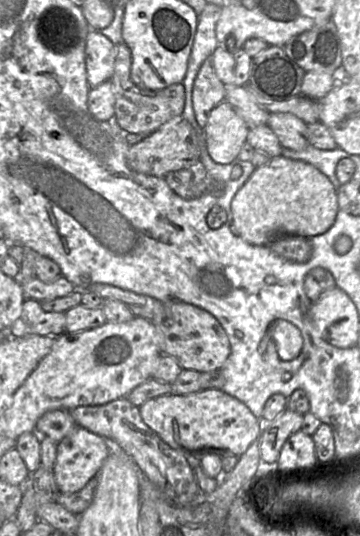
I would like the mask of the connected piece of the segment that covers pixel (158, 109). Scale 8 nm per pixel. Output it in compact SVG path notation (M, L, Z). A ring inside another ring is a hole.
M121 42L117 45L114 73L110 79L115 96L114 124L123 133L149 135L173 118L180 117L184 111L185 89L183 83L173 84L162 90L149 90L138 87L130 77L132 64L128 46Z

